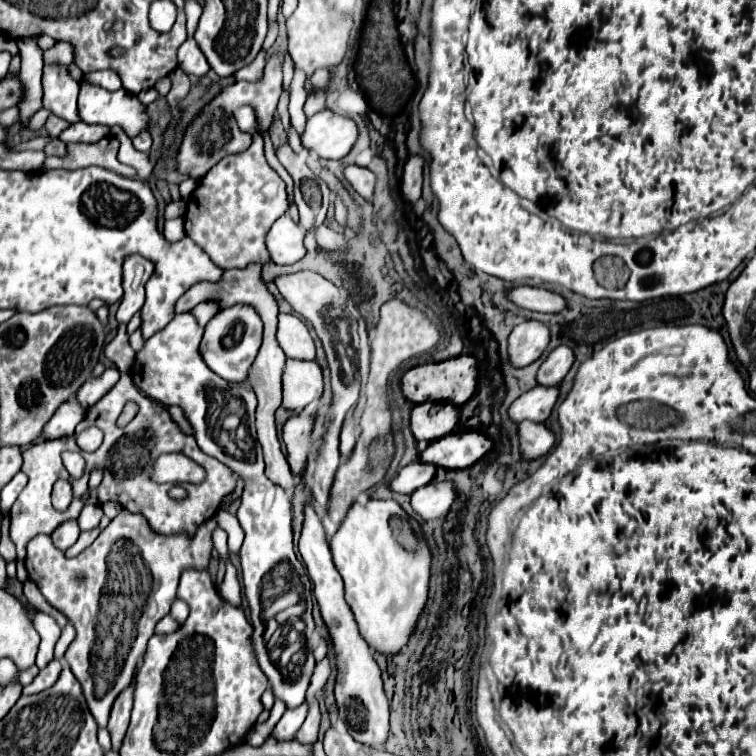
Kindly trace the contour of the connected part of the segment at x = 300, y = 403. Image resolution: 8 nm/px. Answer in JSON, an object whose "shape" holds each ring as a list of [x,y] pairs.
{"shape":[[[288,359],[282,377],[282,405],[292,411],[302,411],[324,391],[322,369],[316,361]]]}

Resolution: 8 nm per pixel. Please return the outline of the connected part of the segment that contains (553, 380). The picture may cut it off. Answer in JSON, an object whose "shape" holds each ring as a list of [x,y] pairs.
{"shape":[[[556,347],[548,357],[546,361],[542,363],[542,367],[538,369],[538,383],[540,385],[558,385],[562,383],[562,379],[566,377],[566,373],[570,371],[574,363],[574,351],[570,347]]]}

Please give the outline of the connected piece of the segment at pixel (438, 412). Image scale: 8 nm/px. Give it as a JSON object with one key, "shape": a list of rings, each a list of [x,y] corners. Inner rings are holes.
{"shape":[[[420,403],[412,409],[412,433],[418,441],[436,441],[460,423],[460,407],[452,403]]]}

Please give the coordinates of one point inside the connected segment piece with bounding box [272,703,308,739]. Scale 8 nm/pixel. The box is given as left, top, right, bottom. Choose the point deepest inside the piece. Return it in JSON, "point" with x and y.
{"point":[291,720]}

